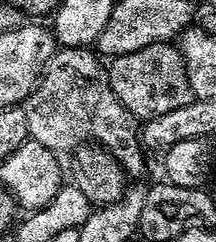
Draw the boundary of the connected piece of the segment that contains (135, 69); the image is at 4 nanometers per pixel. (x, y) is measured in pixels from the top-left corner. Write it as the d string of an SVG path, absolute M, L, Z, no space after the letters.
M158 41L141 48L140 51L113 58L107 73L109 85L118 101L140 121L154 120L160 115L186 106L194 99L182 53L170 41Z

